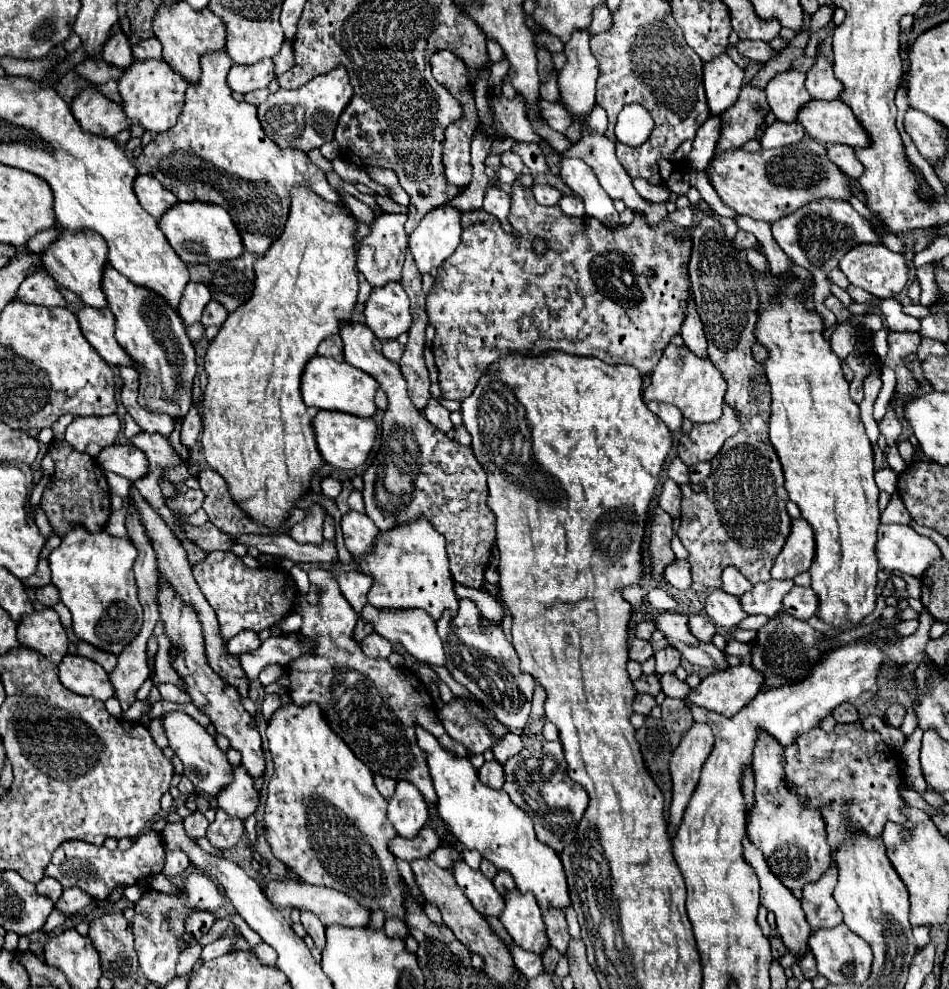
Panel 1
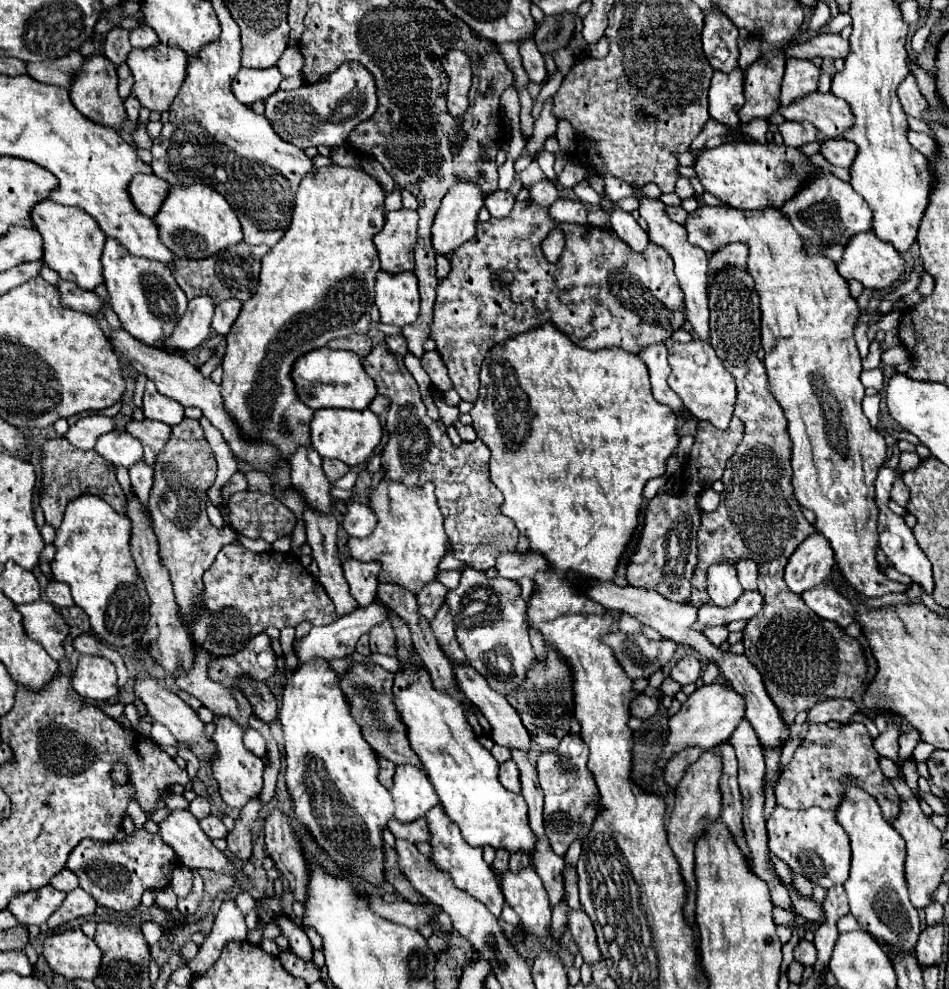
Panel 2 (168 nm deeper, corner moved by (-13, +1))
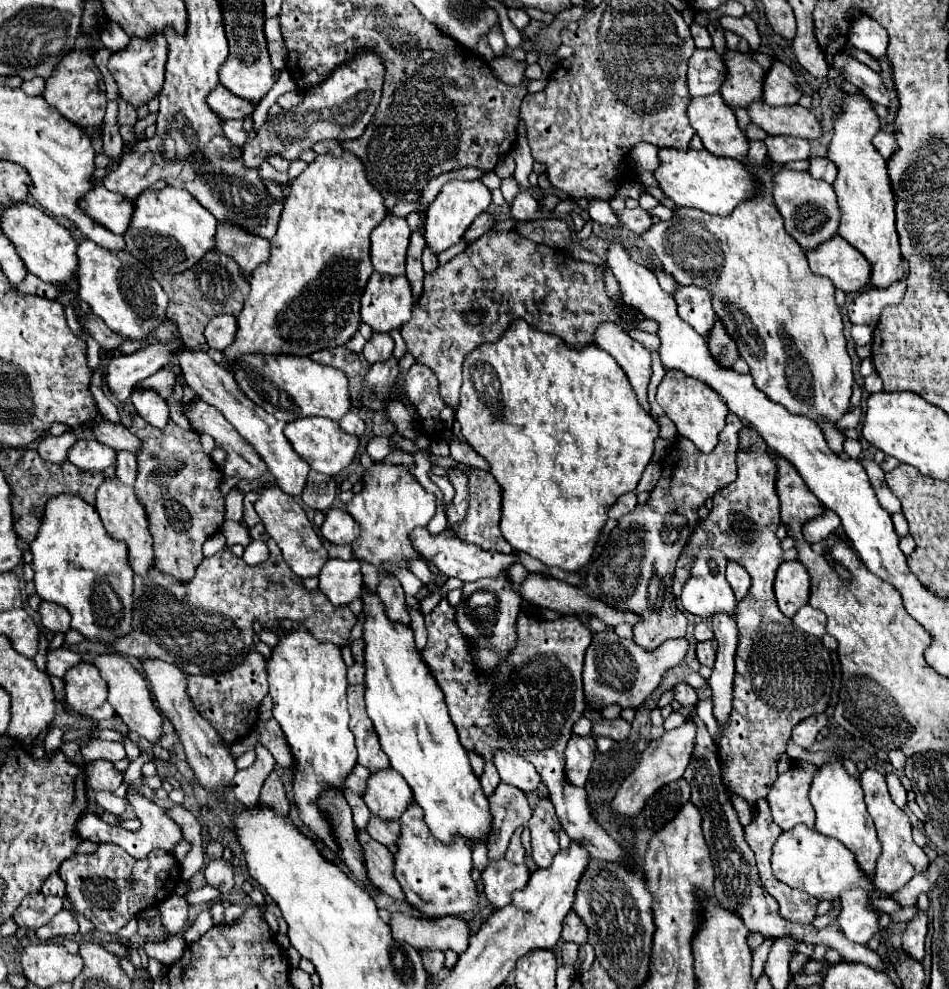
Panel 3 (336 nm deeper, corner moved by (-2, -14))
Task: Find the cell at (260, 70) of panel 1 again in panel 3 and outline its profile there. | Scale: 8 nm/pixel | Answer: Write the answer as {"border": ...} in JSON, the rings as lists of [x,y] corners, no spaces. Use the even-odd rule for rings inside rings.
{"border":[[[217,85],[209,95],[207,95],[207,105],[209,109],[219,115],[221,119],[243,119],[245,115],[249,115],[255,107],[245,101],[245,99],[237,99],[231,91],[227,91],[223,85]]]}

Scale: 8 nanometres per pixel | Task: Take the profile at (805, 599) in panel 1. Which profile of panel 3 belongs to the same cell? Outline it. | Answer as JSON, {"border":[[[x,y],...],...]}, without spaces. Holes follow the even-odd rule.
{"border":[[[805,605],[801,607],[795,617],[793,617],[793,623],[803,629],[807,635],[813,635],[813,637],[823,637],[825,635],[825,613],[819,611],[819,609],[813,609],[811,605]]]}

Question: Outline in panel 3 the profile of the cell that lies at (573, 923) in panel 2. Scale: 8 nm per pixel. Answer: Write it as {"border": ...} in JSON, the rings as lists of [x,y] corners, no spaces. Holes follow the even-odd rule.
{"border":[[[575,911],[567,913],[561,939],[563,941],[575,941],[579,945],[583,945],[587,941],[587,927],[585,927],[585,923],[581,923],[581,917]]]}

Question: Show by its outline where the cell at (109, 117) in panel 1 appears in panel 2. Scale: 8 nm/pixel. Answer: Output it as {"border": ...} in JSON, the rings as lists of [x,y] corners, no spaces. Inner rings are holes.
{"border":[[[90,56],[80,74],[76,76],[72,88],[70,88],[70,98],[72,98],[72,104],[92,122],[96,124],[104,124],[108,128],[118,128],[126,122],[126,108],[124,108],[124,102],[118,94],[118,76],[116,76],[116,66],[104,58],[104,56]]]}

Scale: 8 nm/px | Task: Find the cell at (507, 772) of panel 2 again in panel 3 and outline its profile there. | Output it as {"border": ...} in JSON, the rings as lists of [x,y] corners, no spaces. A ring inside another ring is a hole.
{"border":[[[501,781],[489,797],[489,811],[493,815],[493,831],[487,843],[489,859],[501,859],[507,851],[513,831],[521,825],[527,825],[531,819],[531,807],[521,789]]]}

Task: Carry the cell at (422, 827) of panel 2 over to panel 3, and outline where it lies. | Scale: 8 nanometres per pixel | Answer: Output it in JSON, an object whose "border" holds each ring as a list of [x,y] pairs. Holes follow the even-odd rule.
{"border":[[[371,815],[369,823],[367,823],[367,833],[383,843],[383,845],[395,845],[397,839],[399,839],[399,821],[383,821],[383,819],[377,819],[375,815]]]}

